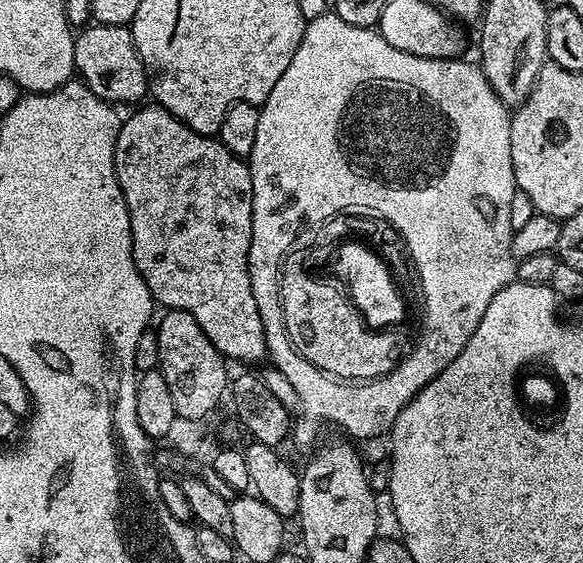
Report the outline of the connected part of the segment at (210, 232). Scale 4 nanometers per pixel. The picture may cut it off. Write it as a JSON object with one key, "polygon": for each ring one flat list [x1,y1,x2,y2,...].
{"polygon":[[147,103,139,109,131,118,124,120,119,127,117,143,115,144,115,174,117,183,123,192,125,207,129,211,129,223,131,224,131,242,133,243,133,259,141,279,149,287,152,298,159,301,167,309,180,309,189,311,197,323,201,323,201,331,209,335,209,343,217,347,217,351,228,362,234,361,259,361,268,356,267,340,261,323,261,311,257,311,257,299,253,295,251,276,247,260,249,259,249,243,253,235,253,179,251,178,251,166,244,158,233,155,229,147,220,143,218,136,198,133,190,129,185,123,181,123,167,109,160,105]]}

